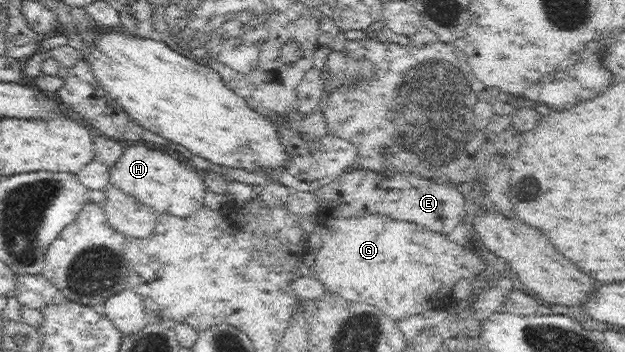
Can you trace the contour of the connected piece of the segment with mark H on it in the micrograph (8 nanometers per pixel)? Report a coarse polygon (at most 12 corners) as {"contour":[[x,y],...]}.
{"contour":[[145,143],[109,182],[161,213],[205,207],[203,173]]}

